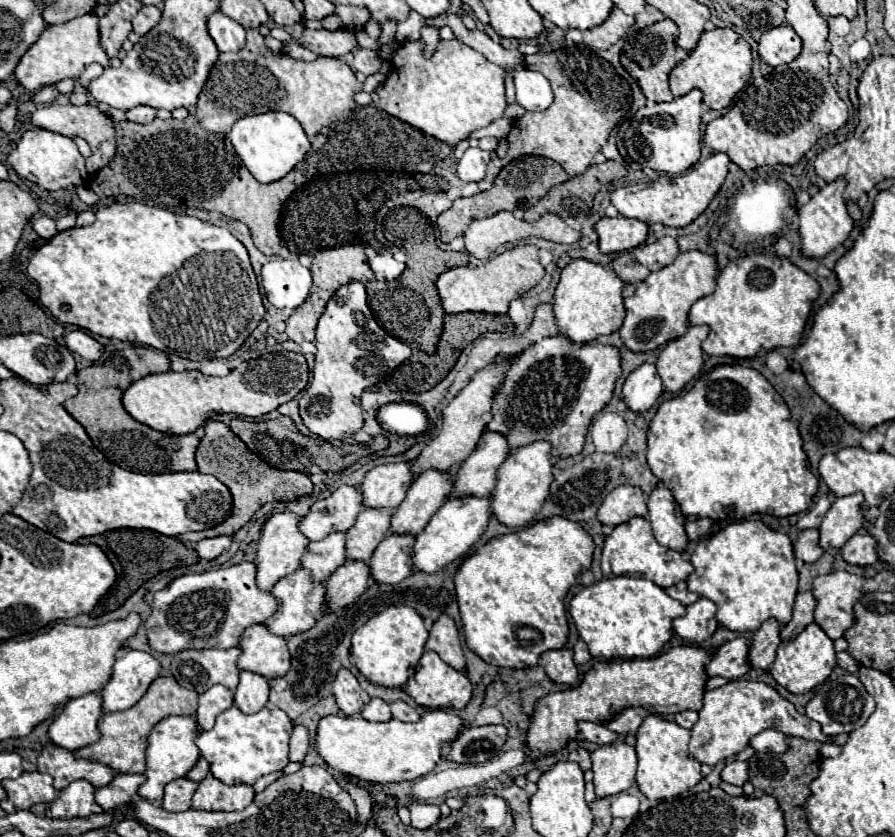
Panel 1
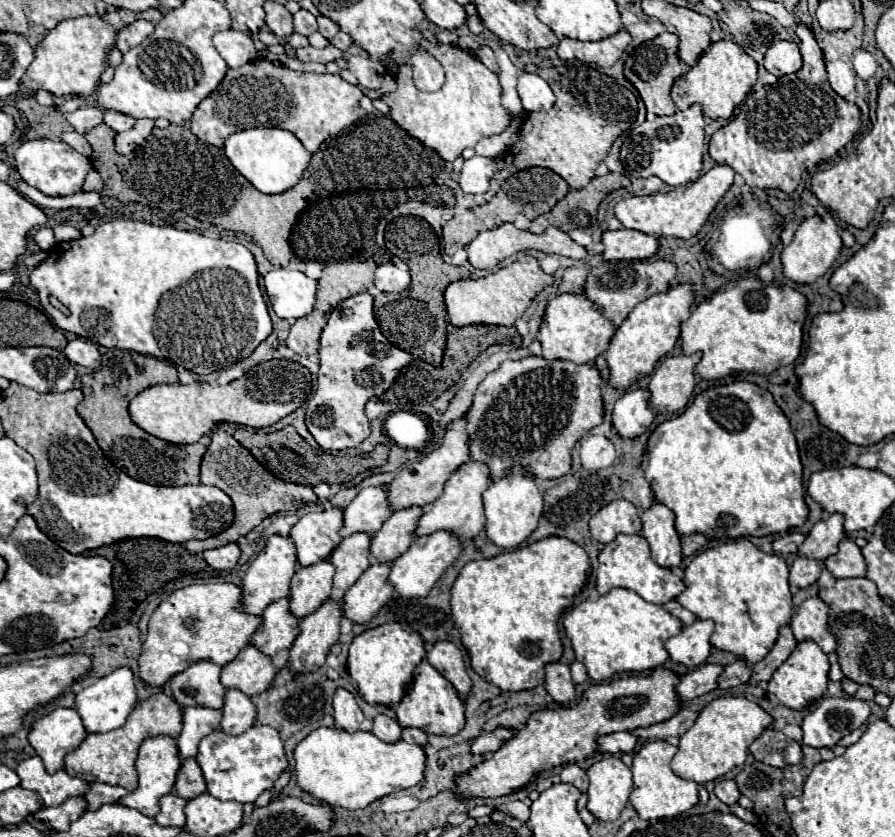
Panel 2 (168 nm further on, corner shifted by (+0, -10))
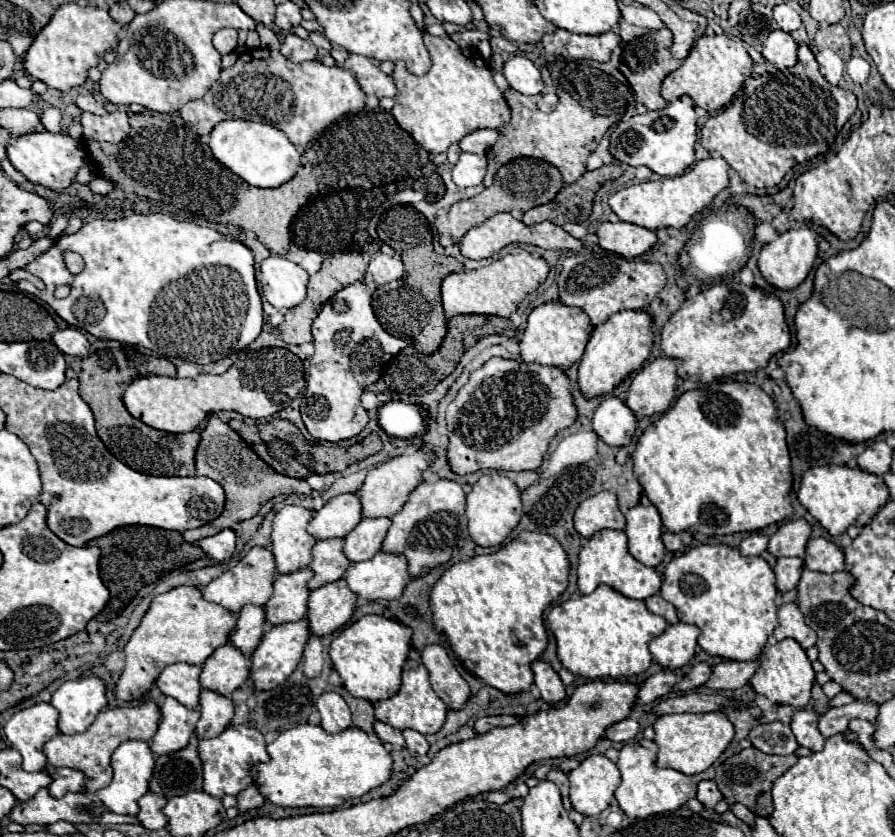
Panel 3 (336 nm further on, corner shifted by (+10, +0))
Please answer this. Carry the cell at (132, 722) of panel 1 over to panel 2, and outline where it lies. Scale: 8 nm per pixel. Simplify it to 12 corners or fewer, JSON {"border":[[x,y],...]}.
{"border":[[165,693],[131,711],[123,727],[89,733],[65,757],[87,783],[135,791],[141,743],[177,739],[183,707]]}

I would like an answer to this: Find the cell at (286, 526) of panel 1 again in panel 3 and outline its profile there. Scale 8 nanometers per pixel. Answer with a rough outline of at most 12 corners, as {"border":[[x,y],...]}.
{"border":[[253,547],[205,587],[203,599],[239,613],[267,603],[275,559]]}

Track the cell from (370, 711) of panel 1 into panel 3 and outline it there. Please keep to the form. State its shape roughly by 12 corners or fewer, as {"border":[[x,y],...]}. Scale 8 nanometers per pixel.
{"border":[[375,723],[375,733],[383,743],[405,747],[401,731],[387,723]]}

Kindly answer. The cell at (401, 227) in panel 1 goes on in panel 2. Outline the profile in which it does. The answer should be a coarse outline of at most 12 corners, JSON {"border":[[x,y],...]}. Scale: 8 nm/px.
{"border":[[401,216],[385,244],[411,269],[409,297],[374,298],[393,345],[439,367],[443,291],[469,277],[441,259],[425,219]]}

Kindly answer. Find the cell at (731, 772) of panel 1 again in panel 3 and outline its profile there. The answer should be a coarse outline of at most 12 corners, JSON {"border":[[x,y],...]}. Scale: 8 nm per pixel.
{"border":[[701,781],[697,799],[713,809],[721,801],[715,781]]}

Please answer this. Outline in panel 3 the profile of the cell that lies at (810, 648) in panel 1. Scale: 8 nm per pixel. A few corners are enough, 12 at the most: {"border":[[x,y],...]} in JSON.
{"border":[[791,639],[769,645],[749,685],[805,707],[815,671]]}

